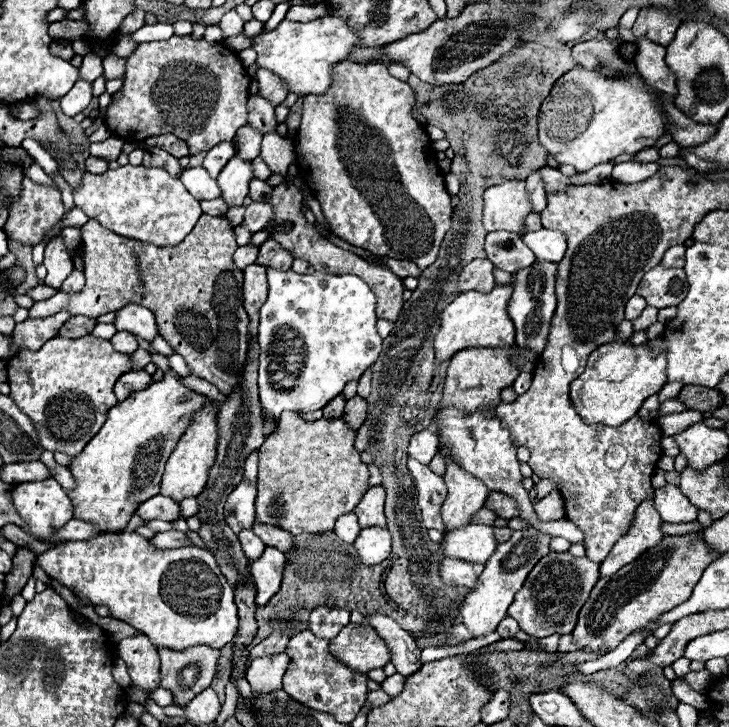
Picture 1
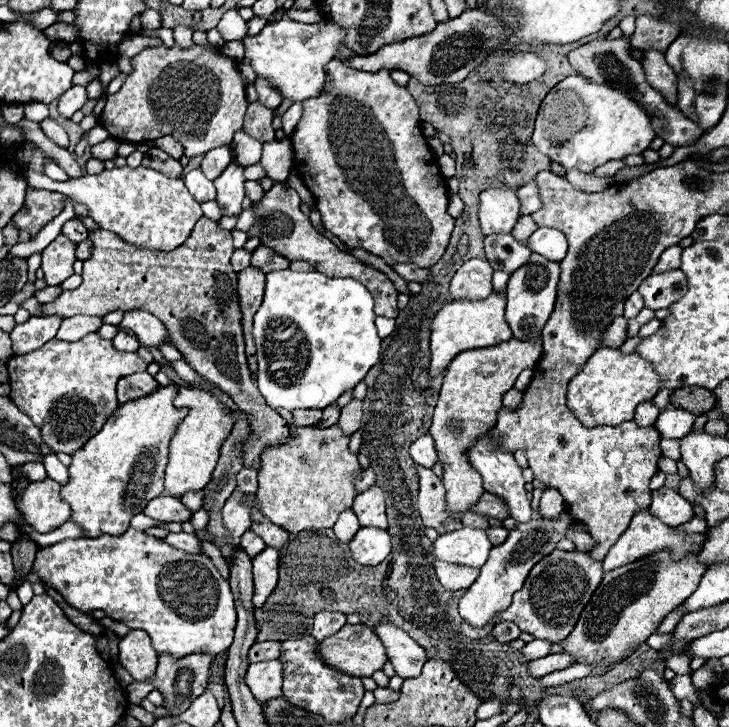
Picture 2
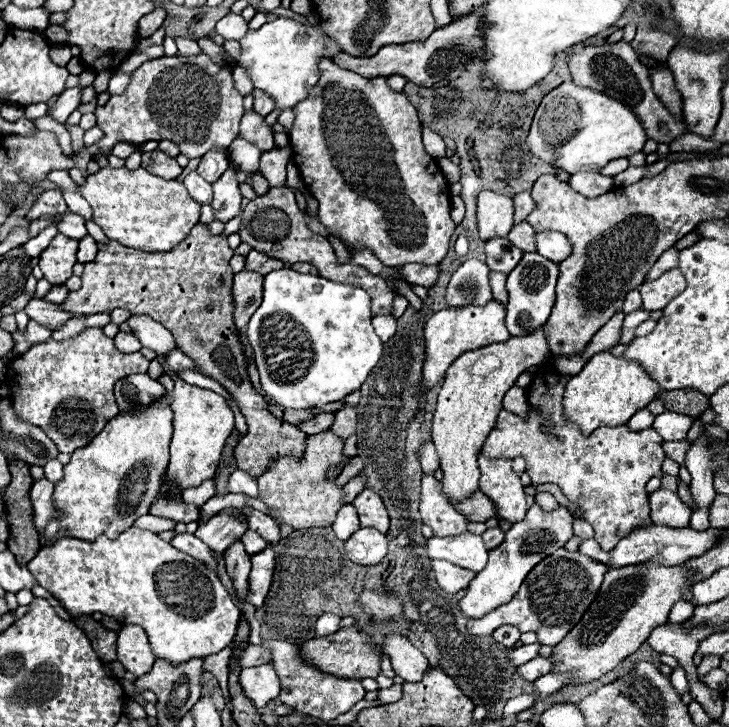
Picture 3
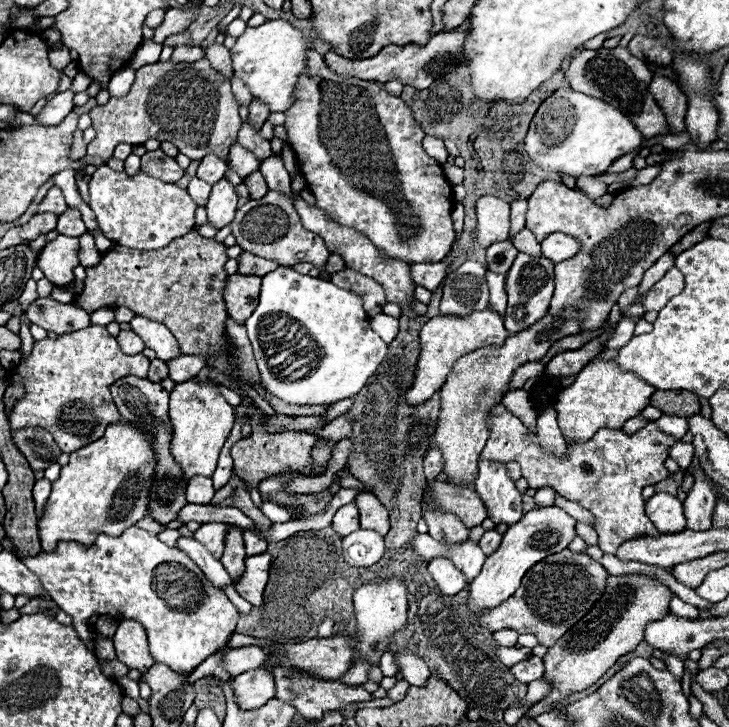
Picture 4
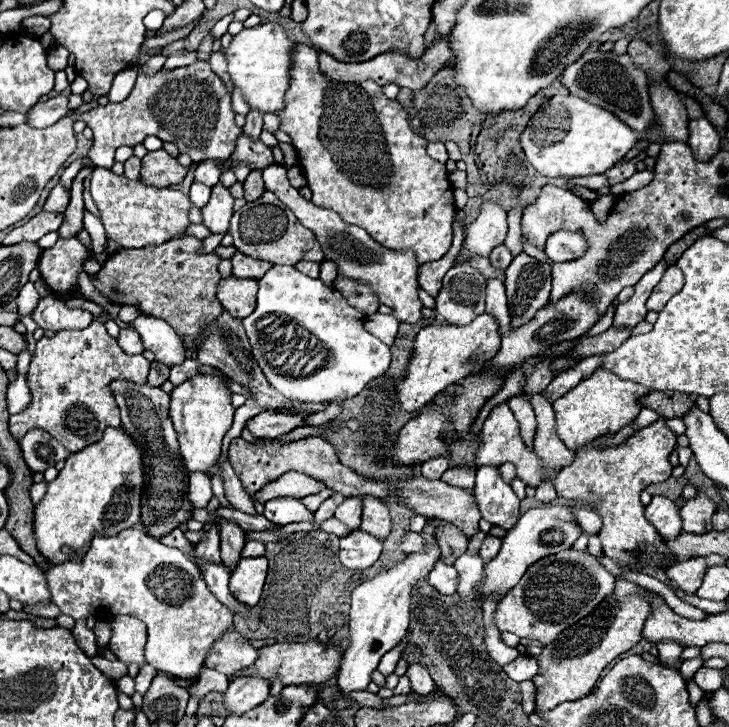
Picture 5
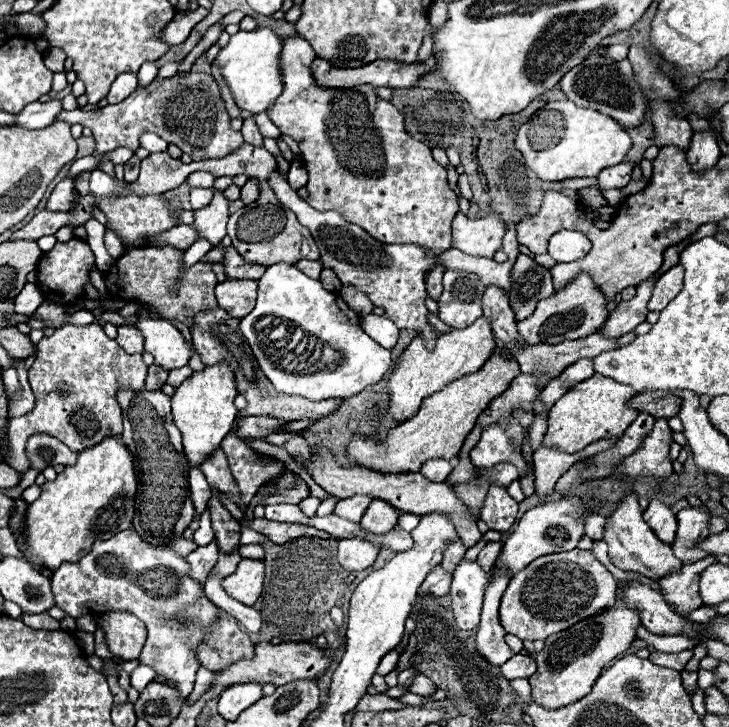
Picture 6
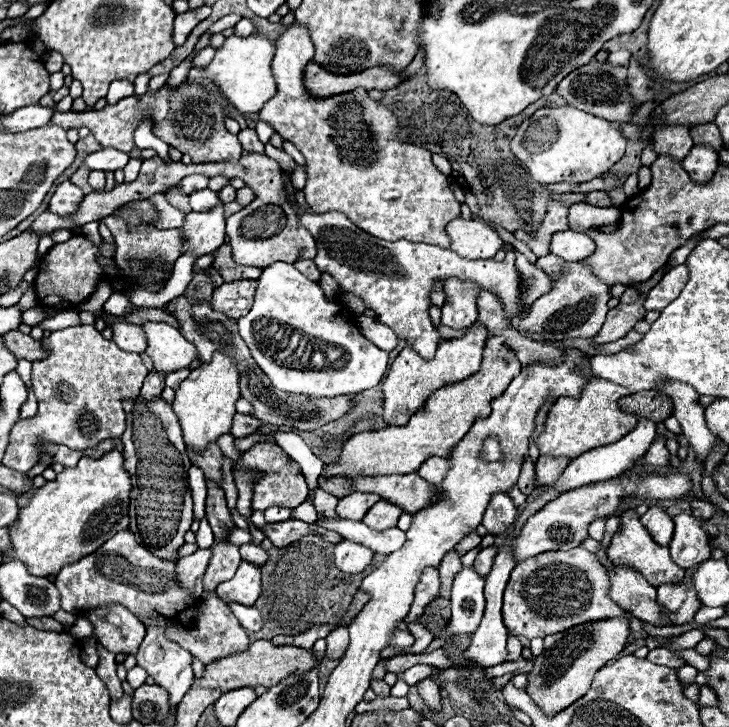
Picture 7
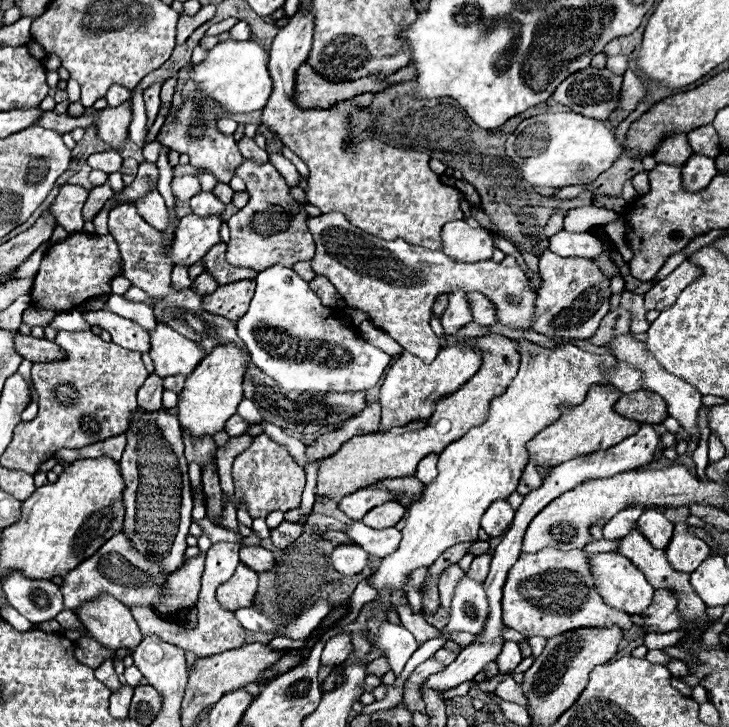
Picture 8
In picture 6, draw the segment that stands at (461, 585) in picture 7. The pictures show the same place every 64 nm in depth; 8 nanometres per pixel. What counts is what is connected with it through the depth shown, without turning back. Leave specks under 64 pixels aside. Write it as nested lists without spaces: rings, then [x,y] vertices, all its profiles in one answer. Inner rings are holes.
[[[462,560],[460,566],[454,570],[450,596],[458,630],[474,630],[478,626],[482,596],[488,578],[490,574],[482,572],[482,568],[476,562]]]

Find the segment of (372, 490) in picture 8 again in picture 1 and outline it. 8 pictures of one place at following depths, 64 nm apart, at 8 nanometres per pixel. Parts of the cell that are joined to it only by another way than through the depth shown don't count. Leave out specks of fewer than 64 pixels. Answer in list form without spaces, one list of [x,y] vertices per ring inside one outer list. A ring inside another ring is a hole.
[[[350,512],[350,514],[346,514],[346,516],[340,516],[340,518],[336,520],[334,532],[336,532],[336,536],[338,536],[340,540],[344,540],[344,542],[352,544],[352,542],[356,540],[356,536],[360,534],[358,518],[356,518],[352,512]]]

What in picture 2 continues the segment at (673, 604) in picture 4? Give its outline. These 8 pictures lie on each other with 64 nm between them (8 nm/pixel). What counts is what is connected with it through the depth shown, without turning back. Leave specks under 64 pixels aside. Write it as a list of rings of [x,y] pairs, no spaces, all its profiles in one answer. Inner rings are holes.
[[[678,606],[674,612],[670,612],[670,614],[664,618],[664,622],[660,624],[658,632],[660,632],[660,634],[668,634],[668,632],[672,632],[672,630],[676,628],[676,620],[682,618],[682,616],[684,616],[684,614],[680,612],[680,606]]]

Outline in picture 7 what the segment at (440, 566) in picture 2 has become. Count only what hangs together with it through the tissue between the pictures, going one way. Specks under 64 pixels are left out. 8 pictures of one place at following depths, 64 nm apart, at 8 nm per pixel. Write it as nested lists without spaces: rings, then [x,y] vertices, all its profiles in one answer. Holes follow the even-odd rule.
[[[424,568],[420,582],[414,590],[414,604],[410,606],[408,612],[408,622],[414,622],[414,618],[418,618],[424,608],[428,606],[428,602],[432,602],[440,592],[440,580],[438,580],[438,568]]]

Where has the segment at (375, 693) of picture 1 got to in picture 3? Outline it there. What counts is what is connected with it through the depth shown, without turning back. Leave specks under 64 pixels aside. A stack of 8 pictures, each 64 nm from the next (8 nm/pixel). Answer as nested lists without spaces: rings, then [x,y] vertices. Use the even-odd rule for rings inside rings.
[[[394,684],[392,688],[386,688],[386,690],[380,690],[378,694],[378,700],[382,704],[388,704],[388,702],[398,702],[402,698],[402,686],[400,684]]]

